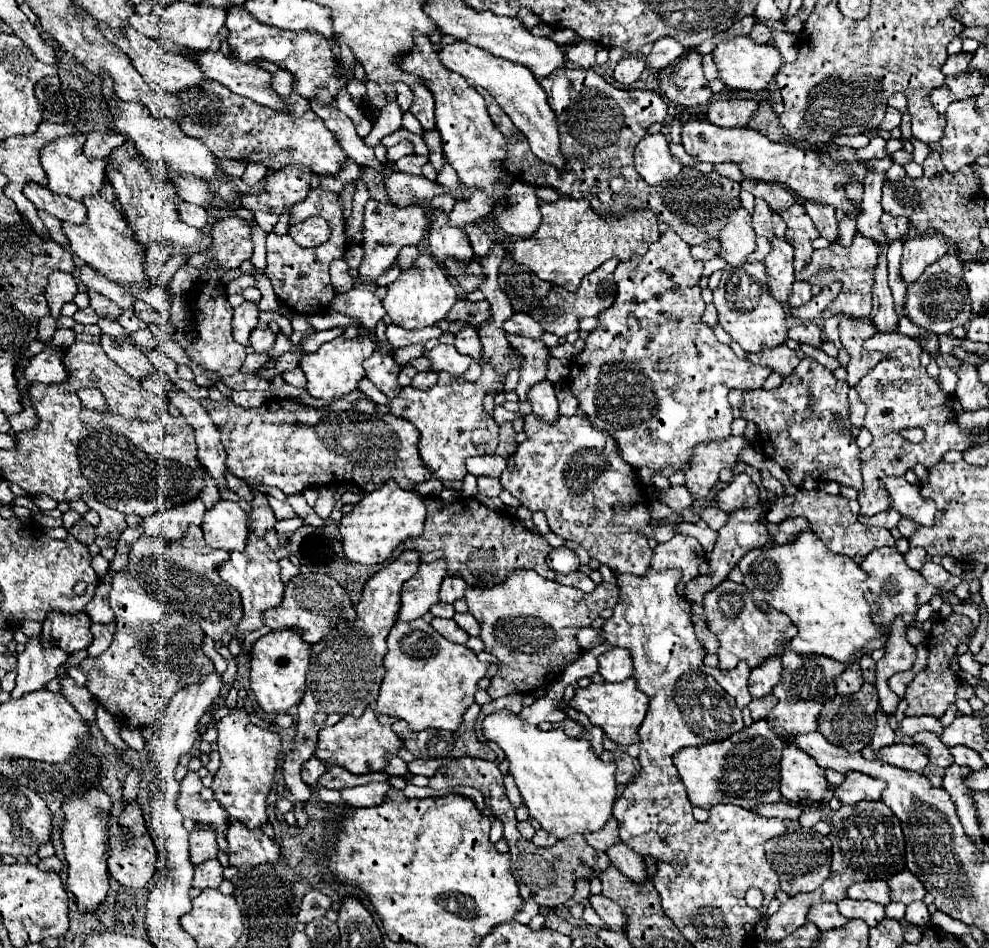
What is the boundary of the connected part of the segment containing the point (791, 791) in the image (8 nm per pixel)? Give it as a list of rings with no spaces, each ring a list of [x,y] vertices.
[[[787,746],[781,758],[781,794],[789,802],[815,804],[827,790],[827,780],[809,754]]]

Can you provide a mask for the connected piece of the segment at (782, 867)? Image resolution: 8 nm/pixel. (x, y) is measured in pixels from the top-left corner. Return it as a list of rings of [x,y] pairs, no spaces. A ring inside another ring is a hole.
[[[787,822],[785,834],[773,838],[765,846],[767,850],[767,862],[781,878],[781,890],[789,896],[795,896],[799,892],[813,892],[817,886],[821,886],[831,868],[831,840],[817,830],[801,830],[799,822]]]

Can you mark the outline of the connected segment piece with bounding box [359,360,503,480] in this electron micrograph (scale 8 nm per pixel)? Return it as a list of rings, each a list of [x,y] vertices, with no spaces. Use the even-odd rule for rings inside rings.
[[[481,360],[483,376],[477,382],[467,380],[451,380],[449,374],[437,374],[437,384],[429,390],[415,390],[411,386],[401,388],[397,398],[387,398],[383,392],[379,392],[367,378],[361,380],[359,390],[363,390],[373,402],[389,406],[393,416],[405,418],[413,422],[413,426],[421,432],[419,442],[419,454],[423,462],[433,470],[435,478],[439,480],[463,480],[467,474],[465,460],[469,456],[481,456],[481,454],[493,454],[499,444],[499,432],[493,416],[489,416],[483,410],[483,398],[487,392],[503,390],[497,374],[489,366],[489,362]]]

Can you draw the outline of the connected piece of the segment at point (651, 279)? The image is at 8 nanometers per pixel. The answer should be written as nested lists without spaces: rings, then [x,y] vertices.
[[[671,230],[661,234],[661,238],[649,246],[647,254],[621,262],[615,270],[615,304],[599,316],[599,328],[589,334],[585,350],[575,358],[581,368],[573,368],[571,362],[567,382],[579,398],[579,408],[589,416],[593,426],[609,432],[617,440],[623,460],[633,468],[647,466],[657,472],[667,468],[683,472],[695,446],[731,436],[733,414],[727,392],[731,388],[743,392],[761,388],[771,374],[769,368],[736,356],[729,346],[715,338],[705,322],[701,322],[705,312],[699,288],[701,270],[703,262],[693,260],[689,244]]]

